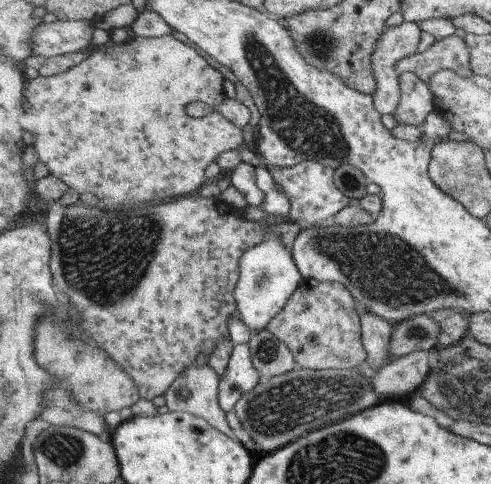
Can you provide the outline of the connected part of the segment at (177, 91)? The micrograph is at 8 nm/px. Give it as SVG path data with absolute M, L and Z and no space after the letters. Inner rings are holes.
M169 33L158 37L135 37L122 46L111 43L100 46L88 59L92 59L92 62L84 64L84 74L80 70L82 66L78 65L59 75L39 76L27 81L27 86L38 86L38 96L48 96L46 110L50 110L48 114L54 114L48 122L46 120L42 122L42 126L48 128L48 132L40 132L40 136L34 137L33 146L38 154L38 160L48 166L50 174L56 175L70 188L78 192L94 192L112 206L126 204L132 206L152 200L166 202L170 198L178 198L184 194L194 195L208 182L207 168L217 162L223 152L233 151L245 142L243 129L234 126L231 120L224 119L218 110L213 110L204 118L194 118L186 112L186 106L194 102L220 106L226 100L224 74L218 68L214 68L188 42L182 42ZM106 60L110 60L110 66L114 66L114 70L120 68L120 72L116 70L112 74L114 76L112 82L102 80L96 82L92 78L86 78L86 74L92 74L90 66L96 64L100 68L106 68Z

